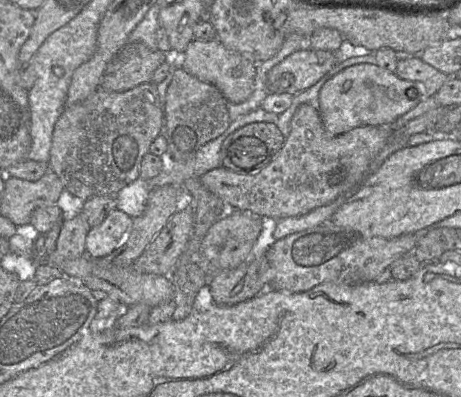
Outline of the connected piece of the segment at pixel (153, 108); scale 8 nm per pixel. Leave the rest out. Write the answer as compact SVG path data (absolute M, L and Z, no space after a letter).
M145 83L124 92L99 88L82 102L65 107L54 126L48 161L50 169L59 177L64 189L87 200L94 196L114 196L139 178L143 157L163 131L164 112L156 85Z

